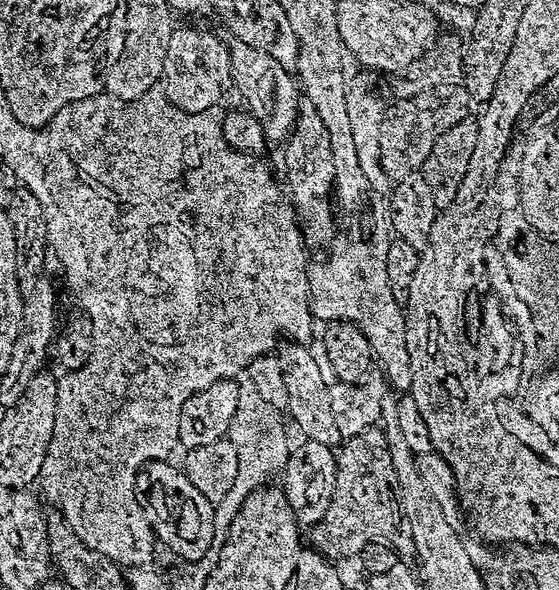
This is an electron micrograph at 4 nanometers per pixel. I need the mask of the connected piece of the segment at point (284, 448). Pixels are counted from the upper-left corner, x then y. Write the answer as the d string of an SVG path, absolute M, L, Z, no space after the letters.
M250 382L240 383L237 414L233 414L229 433L233 446L237 446L239 473L233 490L229 490L229 494L222 502L222 507L228 508L229 513L237 513L252 492L259 491L270 481L267 479L270 478L271 472L278 473L286 465L289 443L287 444L287 432L283 429L283 420L279 416L282 416L280 409L269 406L269 402L263 401L261 394L257 394L257 386L253 386Z

